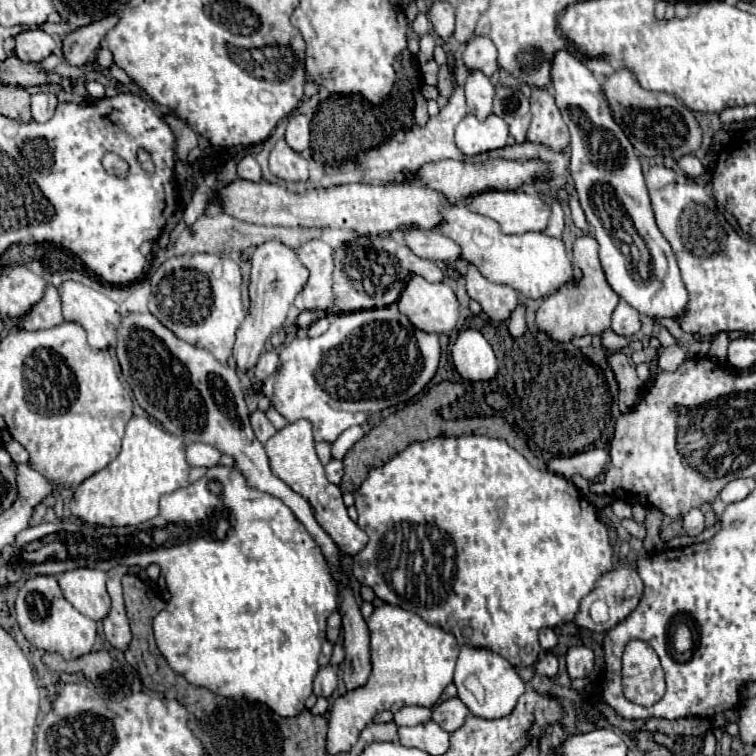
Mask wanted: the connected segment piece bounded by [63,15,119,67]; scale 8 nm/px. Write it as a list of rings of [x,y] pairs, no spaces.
[[[117,15],[105,17],[103,21],[95,21],[95,25],[85,25],[83,29],[75,29],[73,33],[69,33],[63,39],[63,59],[69,65],[81,67],[85,63],[91,61],[91,57],[95,55],[95,51],[101,45],[101,39],[105,37],[105,33],[115,27],[115,23],[119,21]]]

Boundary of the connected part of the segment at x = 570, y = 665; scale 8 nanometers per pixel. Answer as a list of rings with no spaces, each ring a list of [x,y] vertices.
[[[583,645],[569,647],[565,659],[569,675],[589,675],[593,669],[593,651]]]

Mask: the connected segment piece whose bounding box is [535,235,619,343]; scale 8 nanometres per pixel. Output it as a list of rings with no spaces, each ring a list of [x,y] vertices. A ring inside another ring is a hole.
[[[583,235],[573,245],[573,261],[583,269],[583,279],[577,285],[565,285],[557,293],[543,299],[535,313],[535,325],[555,343],[567,343],[573,337],[601,335],[611,325],[611,313],[619,303],[619,295],[609,287],[599,263],[599,245],[591,235]]]

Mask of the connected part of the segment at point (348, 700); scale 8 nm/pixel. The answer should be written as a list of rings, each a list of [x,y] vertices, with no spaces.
[[[389,603],[375,607],[367,619],[367,627],[371,633],[371,675],[365,685],[335,699],[329,713],[329,755],[351,749],[365,725],[369,725],[381,711],[397,713],[407,705],[433,707],[443,689],[453,681],[453,669],[459,655],[459,645],[453,633],[429,625],[417,613]]]

